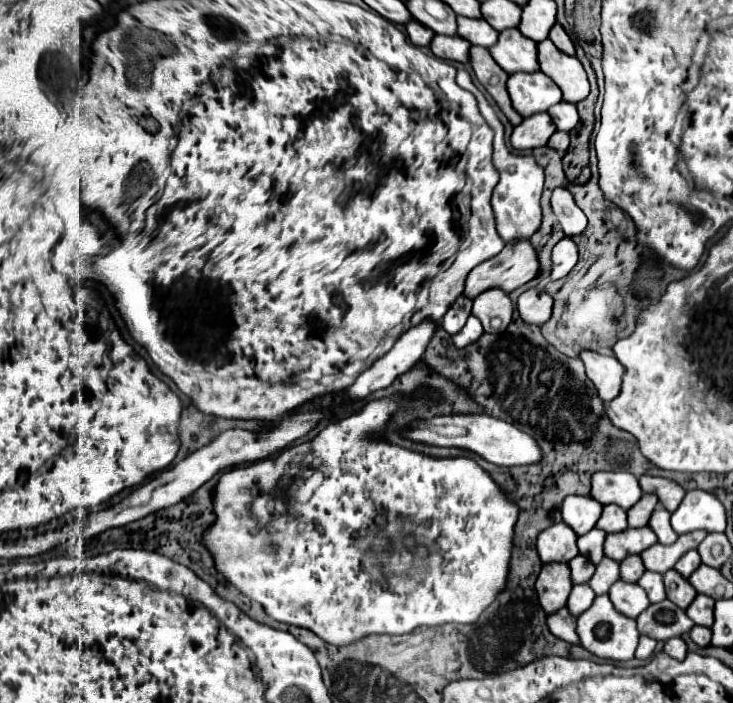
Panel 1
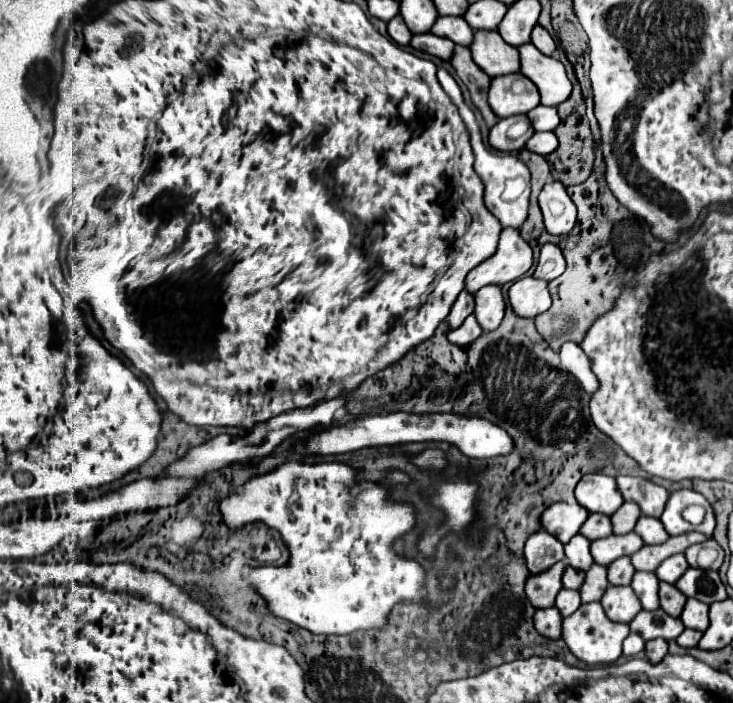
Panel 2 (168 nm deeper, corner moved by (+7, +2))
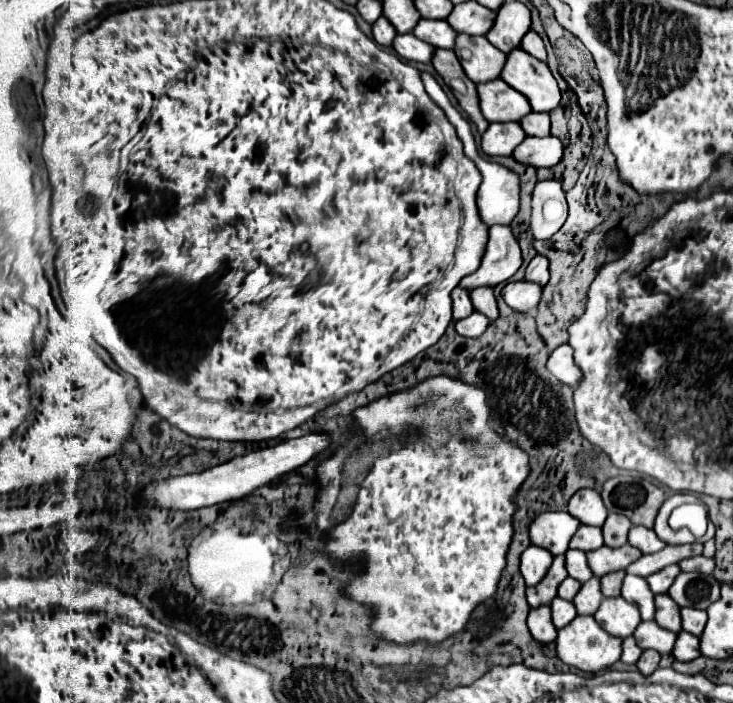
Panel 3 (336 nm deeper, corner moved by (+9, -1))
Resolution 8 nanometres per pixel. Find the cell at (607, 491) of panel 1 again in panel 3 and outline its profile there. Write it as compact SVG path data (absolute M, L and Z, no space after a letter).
M581 488L569 500L569 514L577 516L577 520L583 522L583 524L603 526L609 512L603 504L603 498L601 498L599 490Z

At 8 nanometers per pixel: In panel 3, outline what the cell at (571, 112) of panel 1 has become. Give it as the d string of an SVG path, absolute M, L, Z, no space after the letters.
M531 112L525 118L519 120L519 124L523 126L527 136L547 136L551 122L549 122L549 114L539 114L539 112Z

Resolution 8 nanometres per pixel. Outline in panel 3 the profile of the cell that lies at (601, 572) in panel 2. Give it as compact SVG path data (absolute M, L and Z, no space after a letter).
M593 576L591 580L587 580L581 590L577 592L577 596L573 598L573 604L577 608L577 614L595 614L599 604L603 600L601 594L601 582L597 576Z

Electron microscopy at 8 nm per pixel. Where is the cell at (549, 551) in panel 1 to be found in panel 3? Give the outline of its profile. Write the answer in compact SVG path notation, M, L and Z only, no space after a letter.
M529 546L521 554L521 574L527 582L527 586L535 586L543 580L547 570L553 564L553 554L541 546Z

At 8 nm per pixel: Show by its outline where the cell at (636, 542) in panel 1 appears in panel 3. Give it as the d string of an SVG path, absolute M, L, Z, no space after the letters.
M625 544L619 548L609 548L609 546L601 546L597 550L587 552L587 560L589 560L589 568L593 570L595 576L605 576L609 572L617 572L617 570L625 570L631 562L635 562L641 556L641 550Z

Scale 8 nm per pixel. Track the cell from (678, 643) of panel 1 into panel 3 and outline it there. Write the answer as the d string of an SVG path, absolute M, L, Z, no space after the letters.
M645 650L643 654L641 654L641 658L637 660L637 668L639 668L639 672L641 674L645 674L645 676L649 676L651 672L655 672L657 668L659 668L659 652L657 650Z

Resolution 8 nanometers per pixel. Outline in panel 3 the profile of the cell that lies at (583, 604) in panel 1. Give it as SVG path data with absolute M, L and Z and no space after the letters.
M559 596L551 602L551 612L553 612L553 624L555 624L555 628L567 626L577 616L577 610L575 610L573 602L563 600Z

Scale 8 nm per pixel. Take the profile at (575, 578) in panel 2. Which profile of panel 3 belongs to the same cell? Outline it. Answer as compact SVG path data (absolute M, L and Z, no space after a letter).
M567 576L563 582L561 582L561 586L559 586L559 596L561 598L565 598L565 600L573 600L575 598L575 594L579 592L579 588L581 588L581 582L577 582L575 578L571 578L571 576Z

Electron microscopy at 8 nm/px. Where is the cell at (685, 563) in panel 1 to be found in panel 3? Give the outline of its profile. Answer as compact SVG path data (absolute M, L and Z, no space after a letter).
M671 564L671 566L667 566L667 568L663 568L663 570L655 572L655 574L651 574L651 576L647 578L647 582L649 582L653 594L667 592L669 586L673 584L673 580L675 580L675 576L677 576L679 572L681 572L681 568L679 568L677 564Z

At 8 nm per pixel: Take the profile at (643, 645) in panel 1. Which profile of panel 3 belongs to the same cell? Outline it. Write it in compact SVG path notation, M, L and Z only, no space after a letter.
M629 636L629 638L623 640L623 654L621 654L621 660L623 660L625 664L635 664L635 662L639 660L641 652L643 652L643 650L635 644L635 638L633 638L633 636Z

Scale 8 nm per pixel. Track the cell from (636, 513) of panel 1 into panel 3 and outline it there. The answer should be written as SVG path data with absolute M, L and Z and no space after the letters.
M609 514L605 524L603 524L603 538L605 538L605 546L617 548L623 546L627 542L627 532L631 528L629 518L625 518L623 514Z

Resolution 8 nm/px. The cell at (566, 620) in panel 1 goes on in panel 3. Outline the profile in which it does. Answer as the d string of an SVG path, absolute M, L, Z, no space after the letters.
M541 606L541 608L531 610L529 618L527 618L527 626L529 626L533 638L541 644L555 642L555 638L557 638L557 630L555 630L555 624L551 620L551 608L549 606Z

